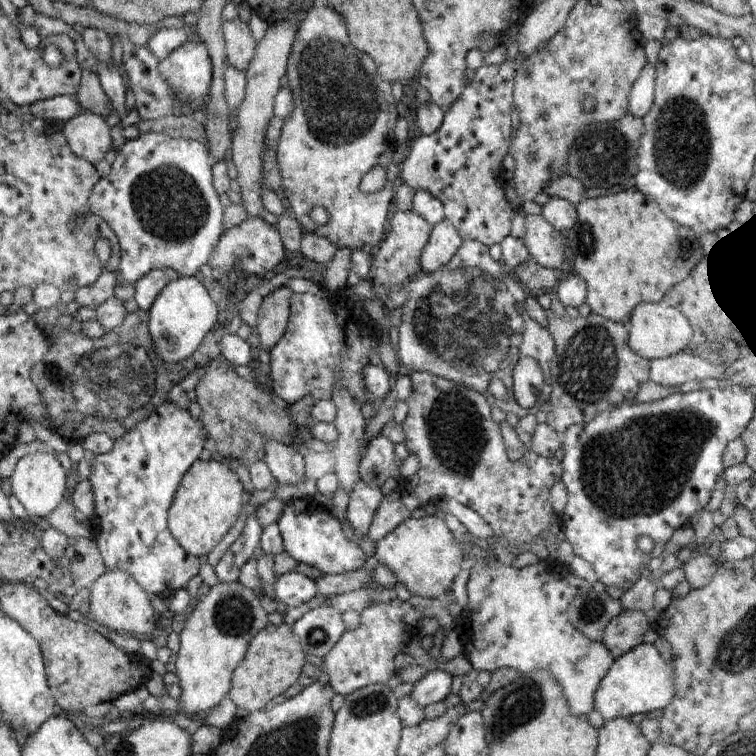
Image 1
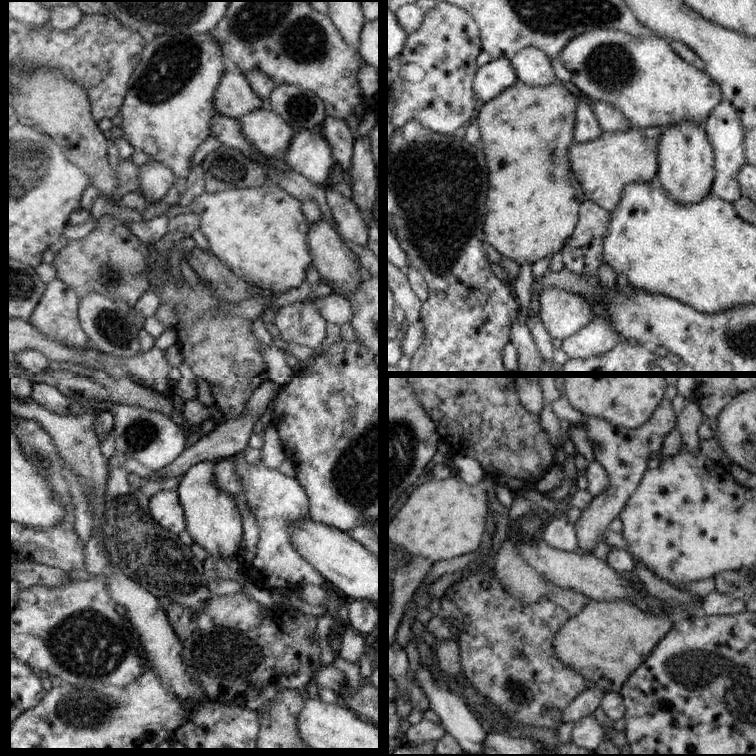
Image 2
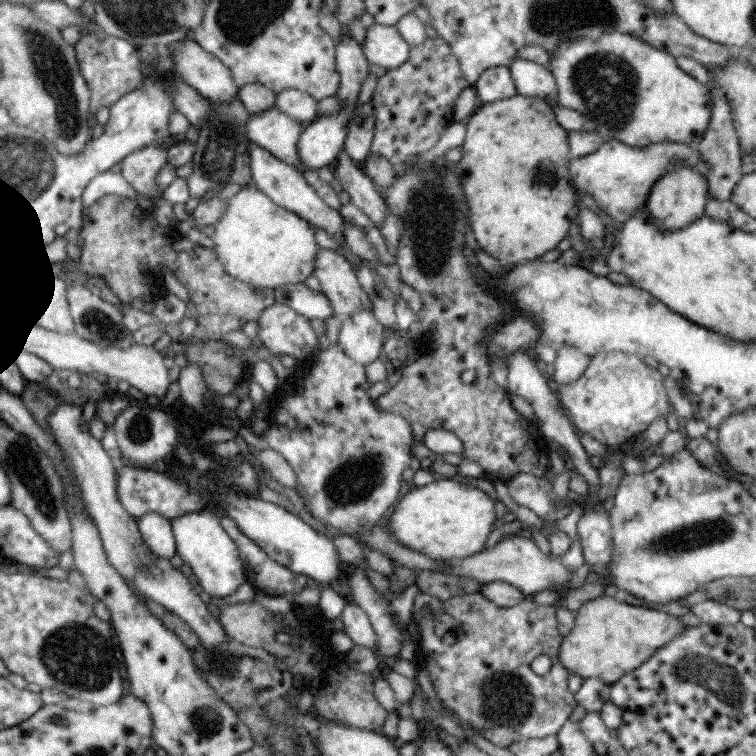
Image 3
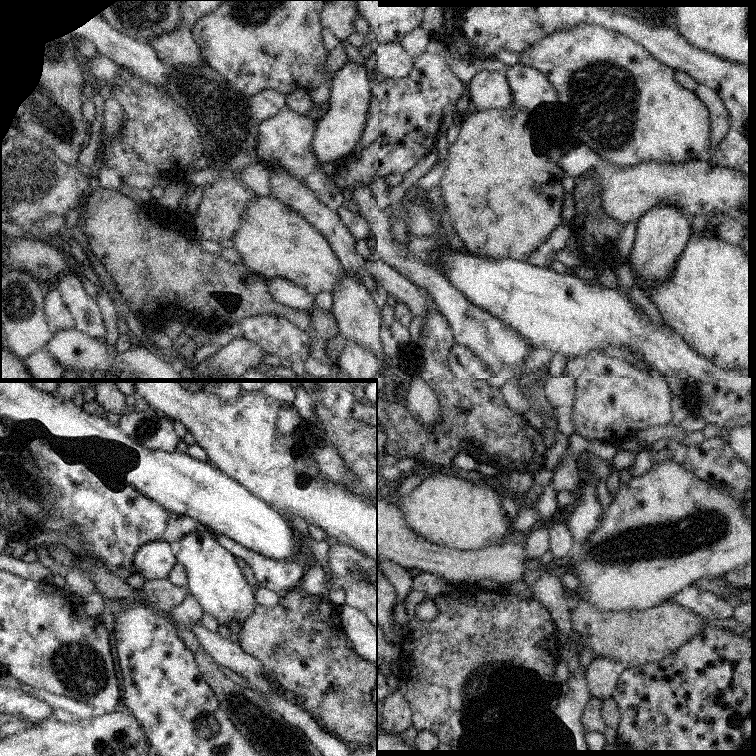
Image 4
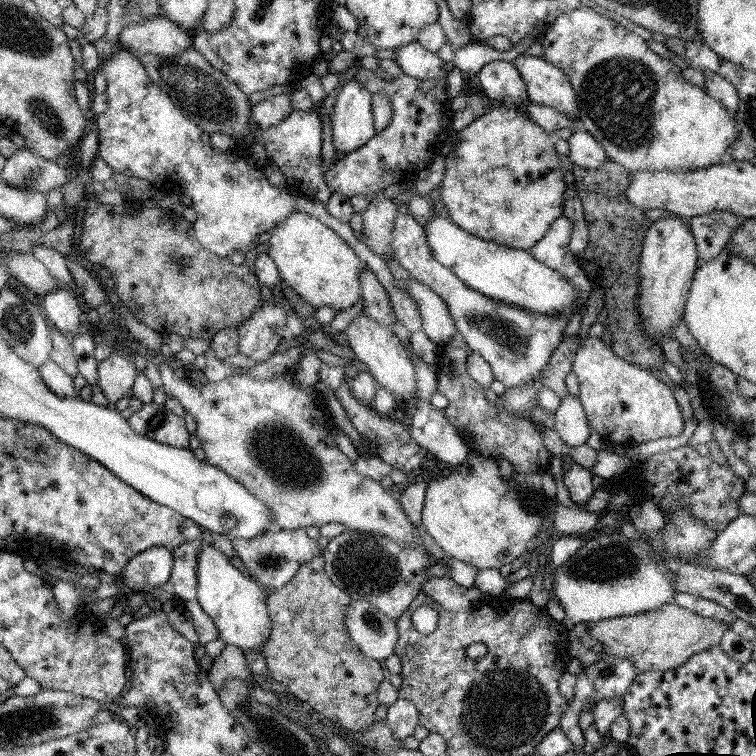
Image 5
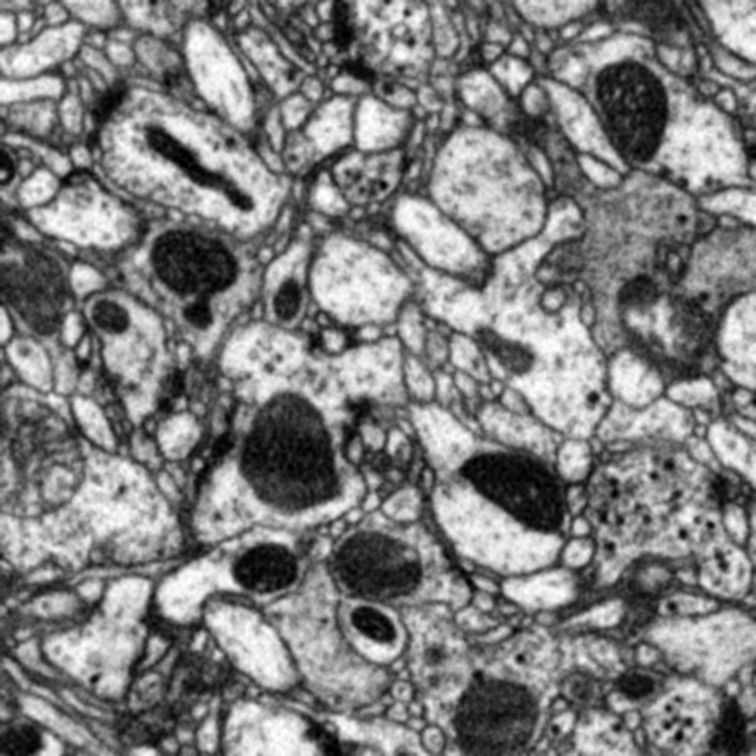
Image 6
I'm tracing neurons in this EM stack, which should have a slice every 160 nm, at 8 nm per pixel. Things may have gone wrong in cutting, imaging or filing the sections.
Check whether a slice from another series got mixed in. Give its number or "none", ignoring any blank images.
1

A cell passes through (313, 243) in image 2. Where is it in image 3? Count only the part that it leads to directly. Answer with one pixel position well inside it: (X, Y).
(339, 283)

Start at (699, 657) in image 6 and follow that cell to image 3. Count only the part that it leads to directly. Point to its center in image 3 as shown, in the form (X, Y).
(610, 638)

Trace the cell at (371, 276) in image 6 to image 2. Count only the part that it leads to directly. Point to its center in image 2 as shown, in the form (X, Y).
(261, 233)

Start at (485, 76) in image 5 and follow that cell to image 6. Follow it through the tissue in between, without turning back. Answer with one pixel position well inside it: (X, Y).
(514, 74)

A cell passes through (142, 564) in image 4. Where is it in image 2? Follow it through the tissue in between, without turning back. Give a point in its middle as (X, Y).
(166, 508)

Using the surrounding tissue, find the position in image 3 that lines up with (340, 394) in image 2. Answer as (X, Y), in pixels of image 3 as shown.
(329, 402)

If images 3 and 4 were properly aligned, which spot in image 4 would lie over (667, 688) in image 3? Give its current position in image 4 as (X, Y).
(661, 682)

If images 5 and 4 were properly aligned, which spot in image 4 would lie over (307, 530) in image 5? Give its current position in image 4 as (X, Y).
(305, 535)

